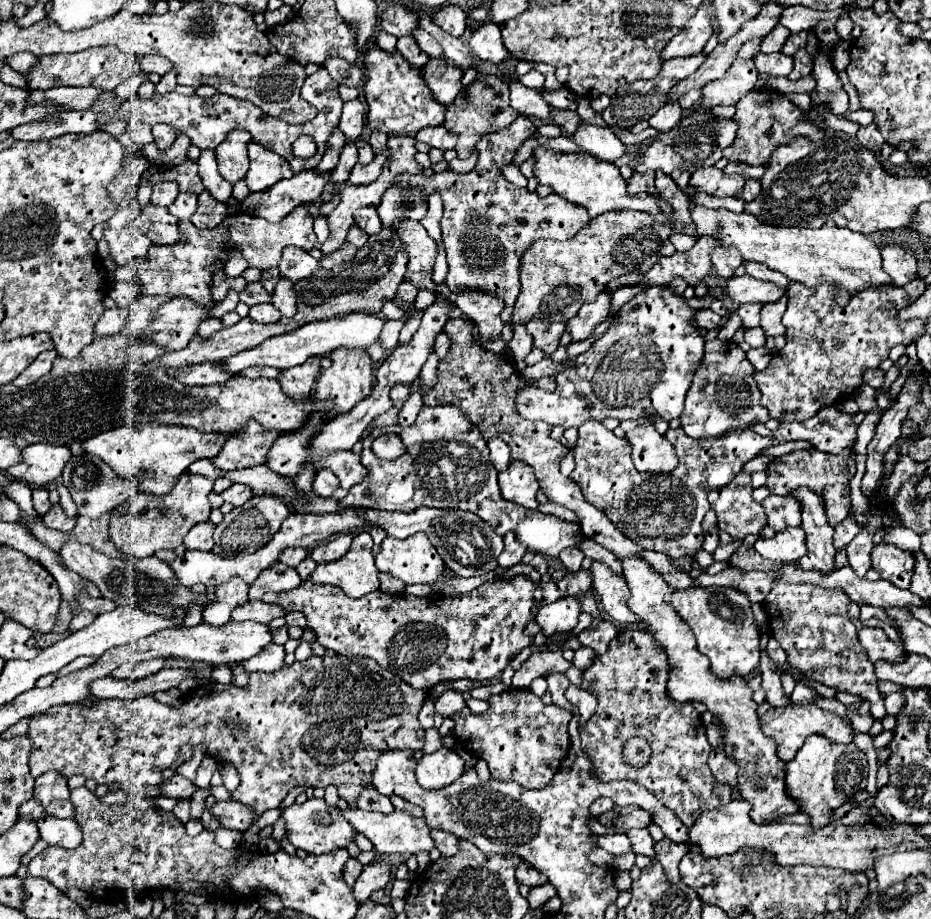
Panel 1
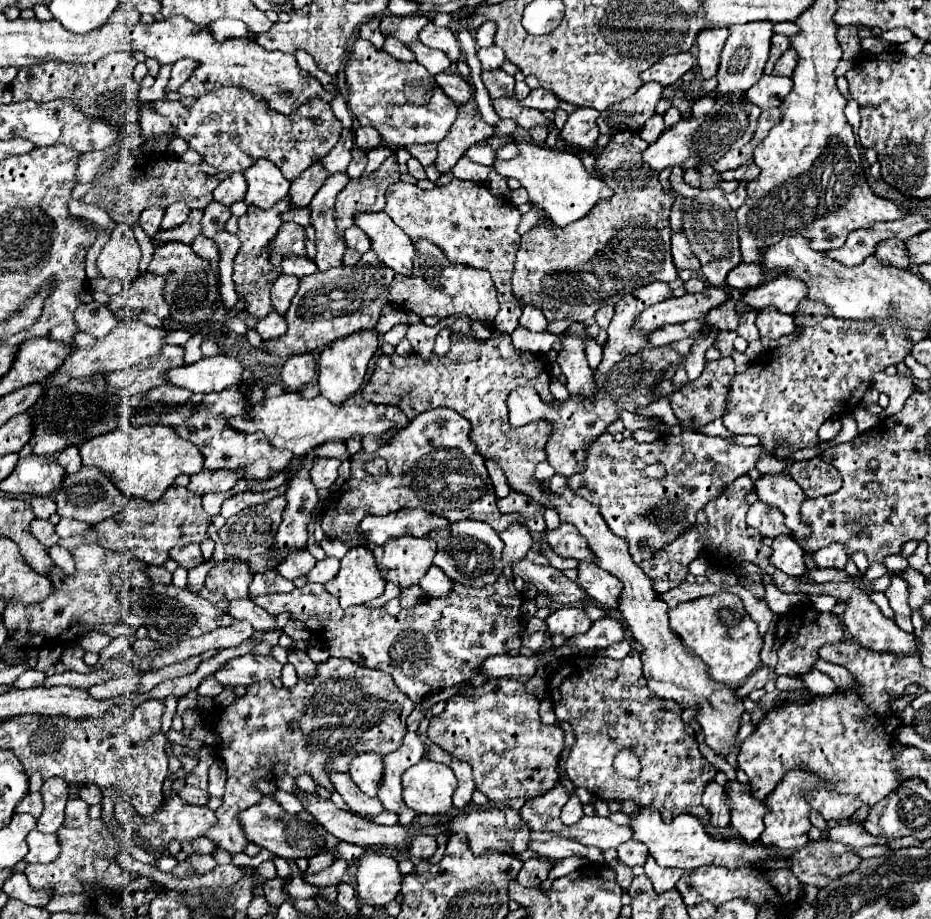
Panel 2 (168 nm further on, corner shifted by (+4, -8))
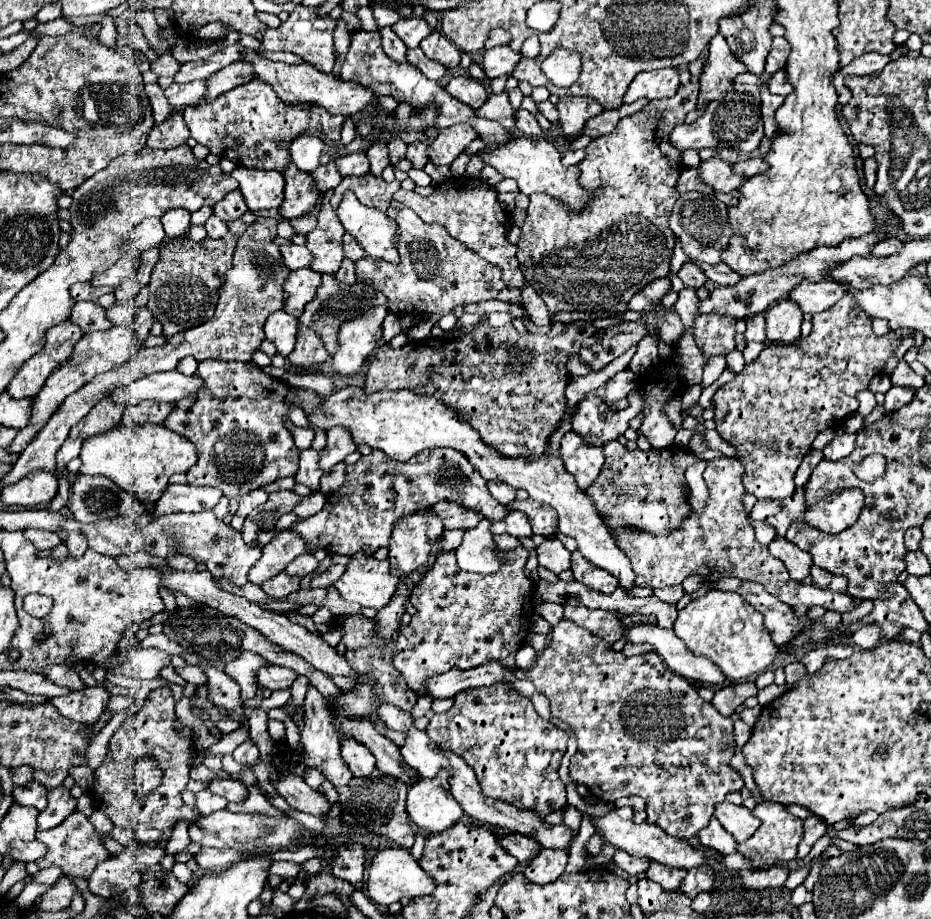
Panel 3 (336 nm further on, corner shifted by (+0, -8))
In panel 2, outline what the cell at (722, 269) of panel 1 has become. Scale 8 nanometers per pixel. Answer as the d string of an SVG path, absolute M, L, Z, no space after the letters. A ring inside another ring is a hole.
M720 188L704 190L696 198L684 200L684 222L682 228L690 240L694 256L702 264L702 274L712 286L724 286L728 272L740 264L740 242L738 242L738 222L736 212L726 202Z

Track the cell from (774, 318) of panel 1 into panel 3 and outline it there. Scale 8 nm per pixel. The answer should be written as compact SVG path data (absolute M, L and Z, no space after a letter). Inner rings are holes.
M780 300L766 312L768 340L794 342L800 338L802 312L794 300Z

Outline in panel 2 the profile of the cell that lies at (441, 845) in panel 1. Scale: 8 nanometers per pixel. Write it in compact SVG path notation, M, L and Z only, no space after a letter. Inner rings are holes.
M418 834L410 840L410 846L412 846L412 858L414 860L420 860L420 858L426 858L426 856L432 856L436 852L436 838L434 836L424 836L424 834Z

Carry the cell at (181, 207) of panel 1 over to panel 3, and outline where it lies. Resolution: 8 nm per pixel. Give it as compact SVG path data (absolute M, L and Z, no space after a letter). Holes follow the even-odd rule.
M172 210L166 212L162 218L162 226L168 238L178 238L188 232L190 228L190 212L188 210Z

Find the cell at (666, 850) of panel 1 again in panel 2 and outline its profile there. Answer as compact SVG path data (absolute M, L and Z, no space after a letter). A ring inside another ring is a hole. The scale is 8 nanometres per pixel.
M648 856L646 864L644 864L644 872L646 876L650 878L654 890L660 894L660 892L668 892L674 888L674 884L678 882L678 878L682 876L680 870L672 870L672 868L660 868L656 864L656 860L652 860L652 856Z

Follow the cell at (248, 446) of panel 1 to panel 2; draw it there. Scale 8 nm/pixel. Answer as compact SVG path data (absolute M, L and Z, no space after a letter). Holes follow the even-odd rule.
M202 470L190 476L188 490L204 496L208 492L226 492L238 480L242 480L244 472L228 472L228 470Z

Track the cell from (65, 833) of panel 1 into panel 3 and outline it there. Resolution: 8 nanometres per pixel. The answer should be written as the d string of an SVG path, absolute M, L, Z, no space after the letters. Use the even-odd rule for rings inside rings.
M12 840L12 848L8 850L8 856L12 856L12 860L22 860L22 862L36 862L40 856L46 854L44 844L40 844L38 840L32 842L22 842L22 840Z

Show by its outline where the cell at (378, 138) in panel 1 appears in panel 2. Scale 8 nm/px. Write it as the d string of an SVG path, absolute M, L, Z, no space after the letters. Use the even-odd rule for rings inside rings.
M358 128L354 132L354 140L362 150L374 150L376 146L382 144L382 138L374 128Z

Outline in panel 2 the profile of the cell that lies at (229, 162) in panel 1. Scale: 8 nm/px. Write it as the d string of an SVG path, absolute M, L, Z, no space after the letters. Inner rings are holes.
M234 172L230 174L226 180L222 180L216 190L214 190L214 200L230 206L232 202L238 202L244 198L246 192L246 180L244 180L244 172Z

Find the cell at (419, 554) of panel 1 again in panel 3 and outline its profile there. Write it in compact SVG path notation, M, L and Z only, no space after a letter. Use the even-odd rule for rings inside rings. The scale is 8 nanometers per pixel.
M428 508L396 520L390 536L390 572L404 578L420 568L442 530L442 520L434 512L428 512Z

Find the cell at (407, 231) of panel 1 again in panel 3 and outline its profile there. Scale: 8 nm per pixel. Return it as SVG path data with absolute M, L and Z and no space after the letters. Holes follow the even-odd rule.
M344 192L338 204L338 218L348 234L366 250L368 256L398 264L398 226L384 212L364 206L354 192Z

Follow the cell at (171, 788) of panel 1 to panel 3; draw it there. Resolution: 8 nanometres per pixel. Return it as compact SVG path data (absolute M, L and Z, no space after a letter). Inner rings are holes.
M202 790L202 792L196 794L196 806L198 806L198 810L200 810L204 816L208 816L208 814L212 814L212 812L216 812L216 810L224 810L226 804L228 804L226 798L216 796L216 794L212 794L210 790Z

